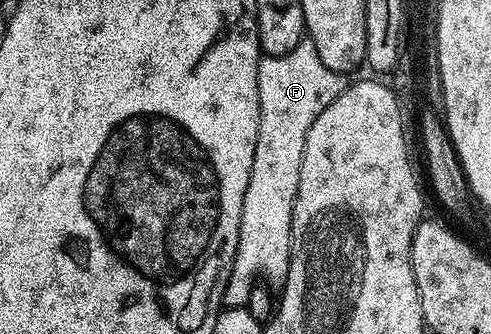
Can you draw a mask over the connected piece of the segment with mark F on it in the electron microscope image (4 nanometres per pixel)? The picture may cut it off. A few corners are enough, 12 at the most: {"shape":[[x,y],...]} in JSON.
{"shape":[[258,61],[260,129],[223,308],[286,285],[304,141],[343,76]]}

